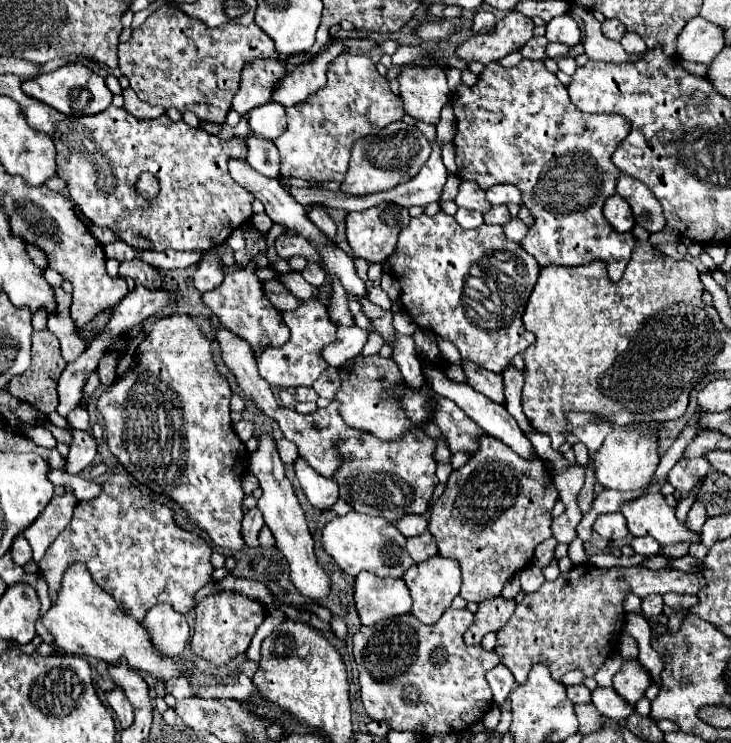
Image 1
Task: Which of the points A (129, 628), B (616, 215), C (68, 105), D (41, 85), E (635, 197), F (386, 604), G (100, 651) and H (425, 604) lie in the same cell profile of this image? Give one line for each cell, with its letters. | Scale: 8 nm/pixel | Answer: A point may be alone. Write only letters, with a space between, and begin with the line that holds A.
A G
B
C D
E
F
H

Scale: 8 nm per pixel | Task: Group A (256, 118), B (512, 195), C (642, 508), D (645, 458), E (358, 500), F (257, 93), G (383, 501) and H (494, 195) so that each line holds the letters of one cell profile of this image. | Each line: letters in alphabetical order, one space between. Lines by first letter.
A
B H
C
D
E G
F

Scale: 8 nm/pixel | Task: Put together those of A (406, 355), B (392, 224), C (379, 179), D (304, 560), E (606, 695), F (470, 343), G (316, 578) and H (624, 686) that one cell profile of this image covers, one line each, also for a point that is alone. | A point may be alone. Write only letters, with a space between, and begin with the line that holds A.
A
B
C
D G
E
F
H

